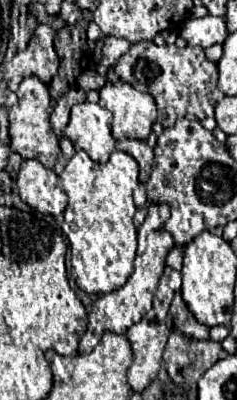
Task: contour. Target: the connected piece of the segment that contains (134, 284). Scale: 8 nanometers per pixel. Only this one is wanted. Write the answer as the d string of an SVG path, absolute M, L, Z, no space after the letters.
M149 204L147 206L147 218L137 230L139 248L137 248L137 258L135 258L135 270L129 276L129 280L125 282L125 286L121 286L115 292L103 294L93 304L93 308L89 312L89 334L85 332L85 336L79 342L79 352L81 354L93 350L97 346L97 342L101 340L103 332L109 330L109 332L115 332L115 334L125 334L129 330L129 326L137 324L151 310L153 292L157 290L159 278L163 274L165 258L167 258L169 250L175 246L173 236L165 230L167 220L169 220L169 206L167 204Z

